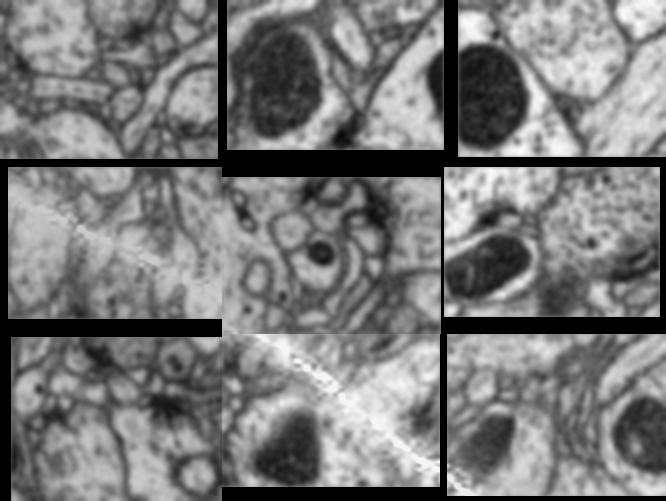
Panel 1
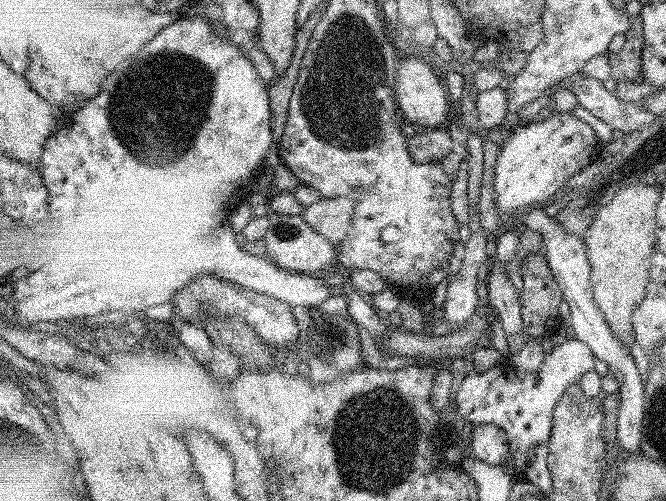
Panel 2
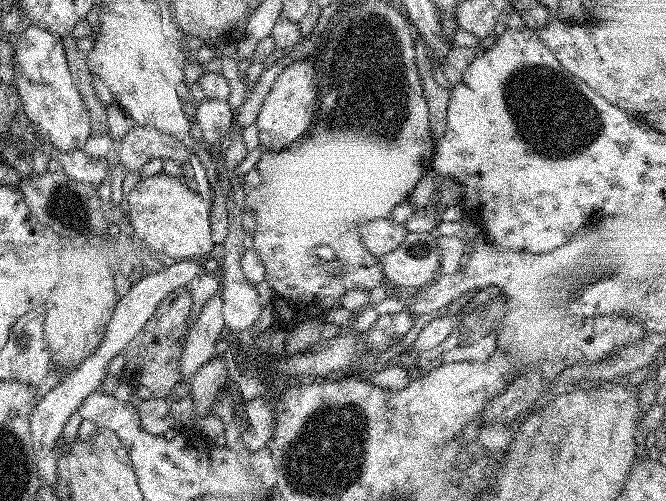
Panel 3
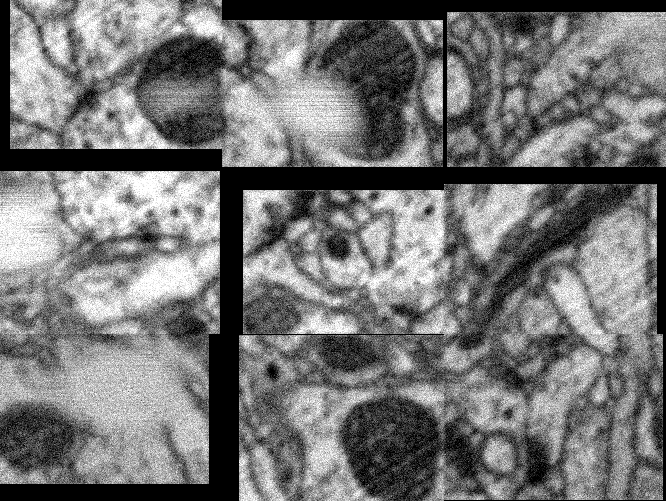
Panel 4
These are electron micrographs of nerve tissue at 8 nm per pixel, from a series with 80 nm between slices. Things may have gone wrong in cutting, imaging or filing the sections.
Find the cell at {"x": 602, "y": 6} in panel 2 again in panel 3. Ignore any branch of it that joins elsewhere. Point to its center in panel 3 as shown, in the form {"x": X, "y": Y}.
{"x": 139, "y": 63}

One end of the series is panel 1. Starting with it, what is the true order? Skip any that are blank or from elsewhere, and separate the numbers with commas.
1, 3, 2, 4

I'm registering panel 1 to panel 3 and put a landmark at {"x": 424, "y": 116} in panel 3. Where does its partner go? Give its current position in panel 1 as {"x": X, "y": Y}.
{"x": 344, "y": 106}

